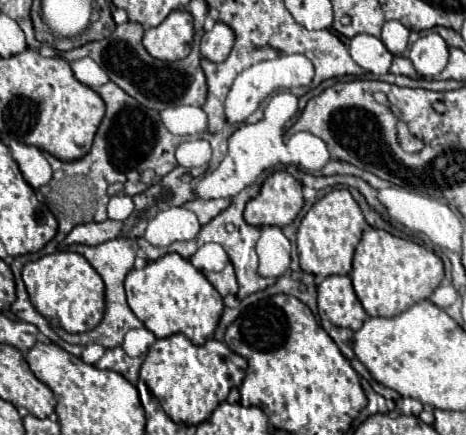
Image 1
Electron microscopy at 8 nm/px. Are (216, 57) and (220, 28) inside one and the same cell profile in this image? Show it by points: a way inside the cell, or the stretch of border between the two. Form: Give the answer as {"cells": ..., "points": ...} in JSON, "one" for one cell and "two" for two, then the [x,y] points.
{"cells":"one","points":[[217,56]]}

